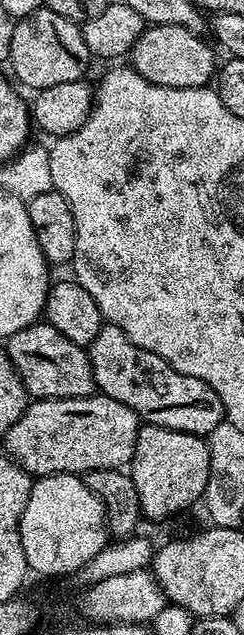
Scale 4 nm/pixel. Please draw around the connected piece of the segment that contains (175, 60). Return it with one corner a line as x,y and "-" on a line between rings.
150,24
135,42
131,67
149,84
168,88
203,88
214,79
219,60
213,57
214,45
204,35
183,26

